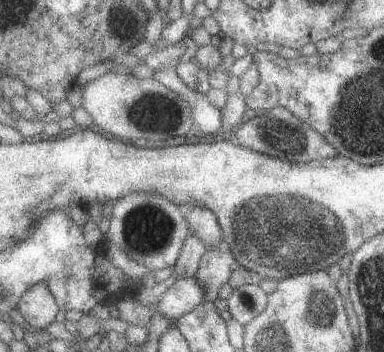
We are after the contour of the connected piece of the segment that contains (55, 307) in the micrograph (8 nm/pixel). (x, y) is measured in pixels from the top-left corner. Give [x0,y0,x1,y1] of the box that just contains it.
[18,282,59,330]

